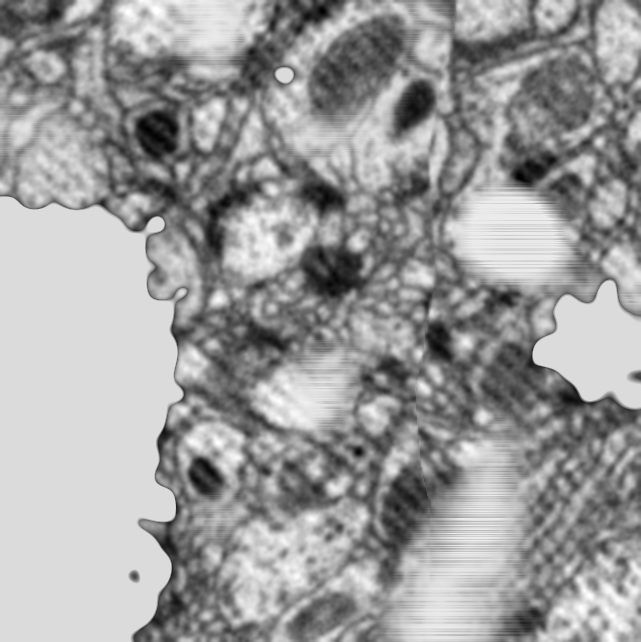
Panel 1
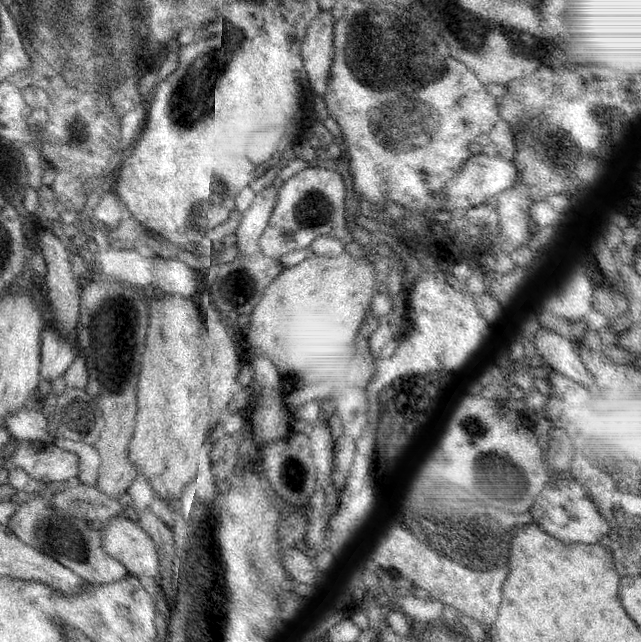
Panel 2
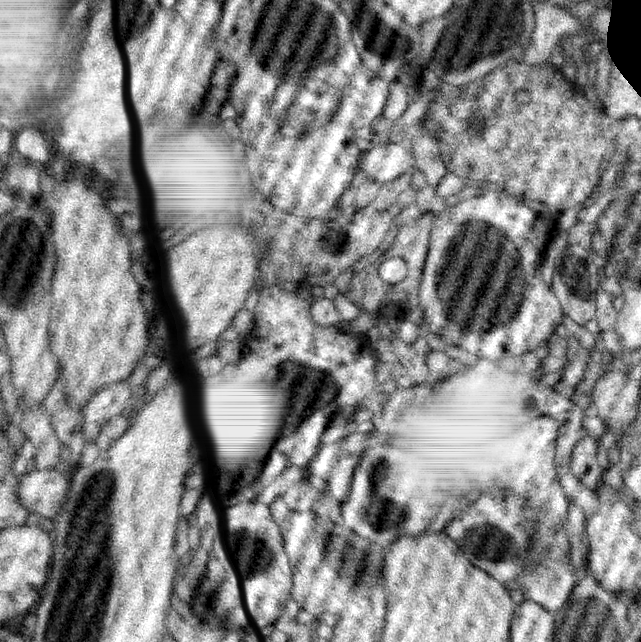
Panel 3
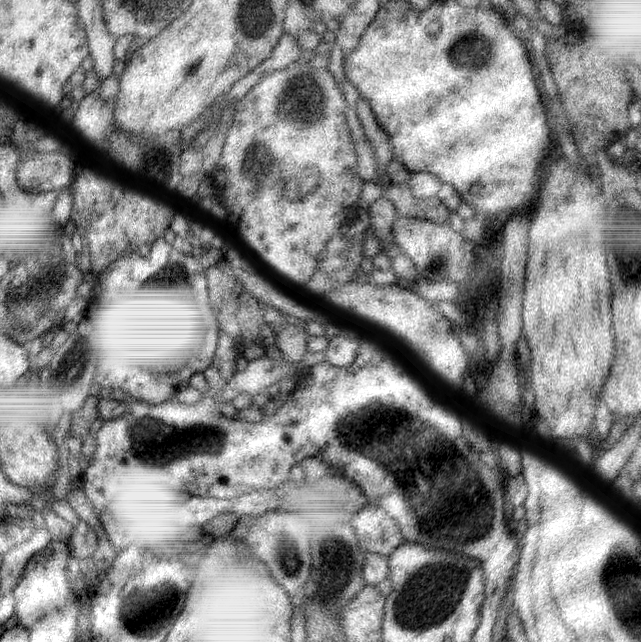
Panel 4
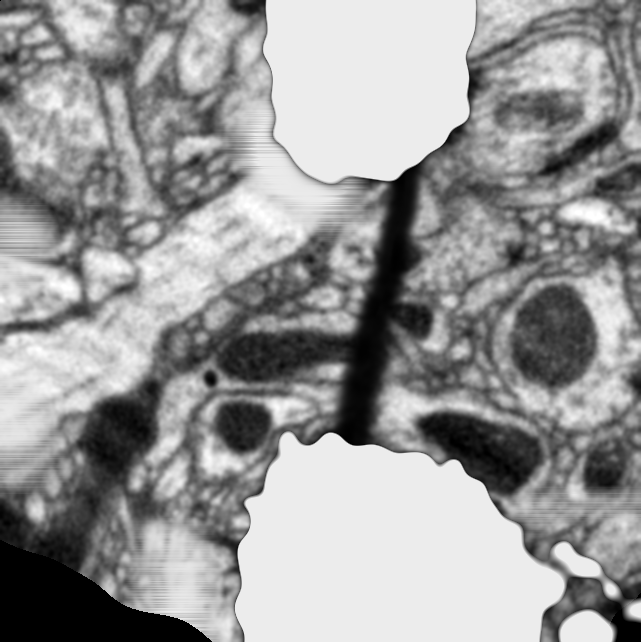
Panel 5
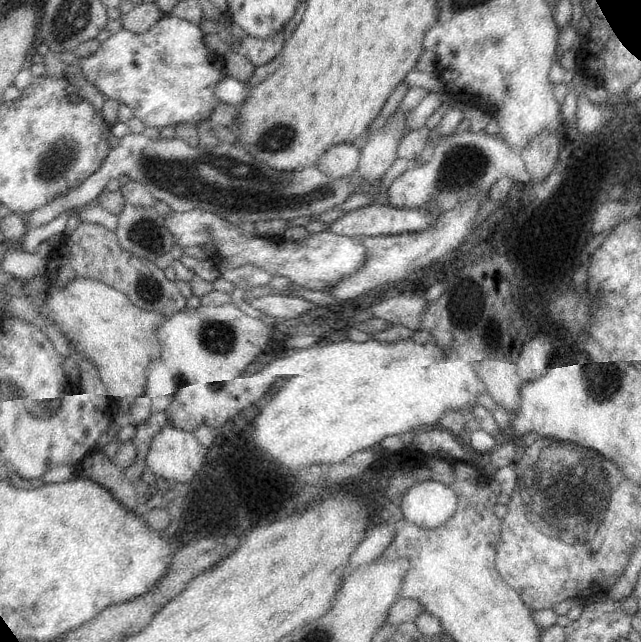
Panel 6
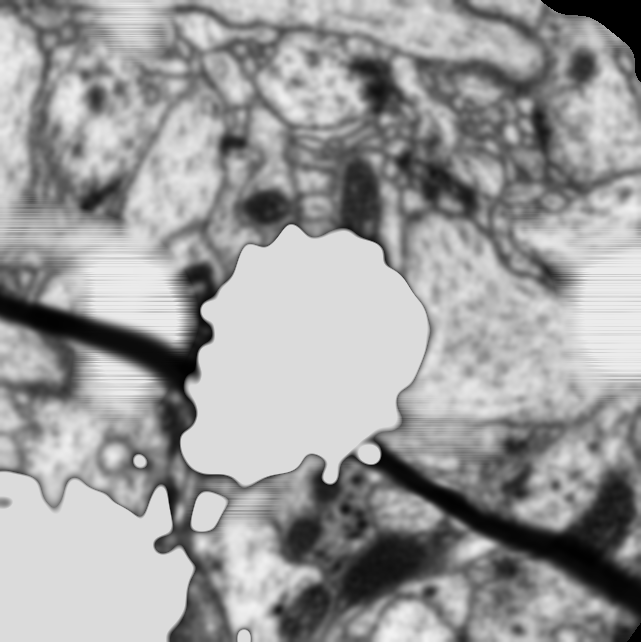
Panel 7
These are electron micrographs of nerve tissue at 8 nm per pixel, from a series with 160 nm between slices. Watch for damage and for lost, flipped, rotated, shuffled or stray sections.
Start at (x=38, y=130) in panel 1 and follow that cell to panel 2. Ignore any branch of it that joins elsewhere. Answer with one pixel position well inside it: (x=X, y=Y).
(x=184, y=394)

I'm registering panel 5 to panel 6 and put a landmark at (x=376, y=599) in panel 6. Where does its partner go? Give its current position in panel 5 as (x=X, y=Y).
(x=221, y=16)

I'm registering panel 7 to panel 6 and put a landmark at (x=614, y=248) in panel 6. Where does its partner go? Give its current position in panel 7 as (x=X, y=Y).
(x=418, y=620)

